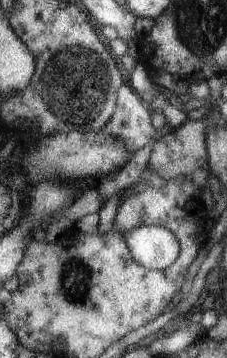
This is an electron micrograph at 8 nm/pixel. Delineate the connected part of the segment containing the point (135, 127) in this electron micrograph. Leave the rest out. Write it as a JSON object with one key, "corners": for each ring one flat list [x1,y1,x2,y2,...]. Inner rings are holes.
{"corners":[[126,84,116,91,114,110,102,130,120,137,129,151,136,152,148,144,154,135,149,122,150,108,141,102,138,95]]}

